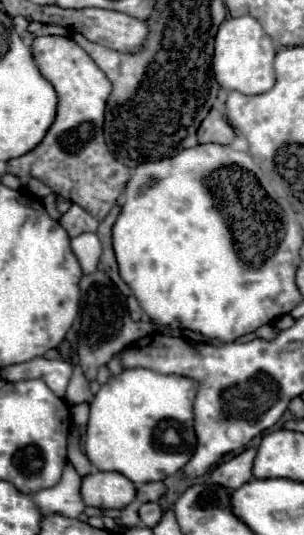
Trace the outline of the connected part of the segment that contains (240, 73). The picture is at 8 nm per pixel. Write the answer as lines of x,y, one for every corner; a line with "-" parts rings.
252,16
228,18
222,22
216,34
212,70
216,82
224,90
236,90
242,94
262,94
274,86
274,56
276,48
272,38

